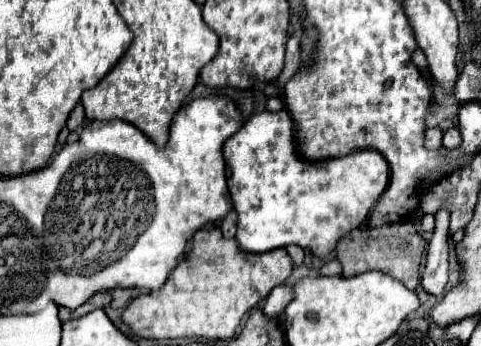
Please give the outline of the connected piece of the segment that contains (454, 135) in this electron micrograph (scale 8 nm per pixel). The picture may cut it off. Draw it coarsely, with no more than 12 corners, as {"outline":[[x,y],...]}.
{"outline":[[459,128],[445,130],[443,146],[449,150],[459,148]]}

